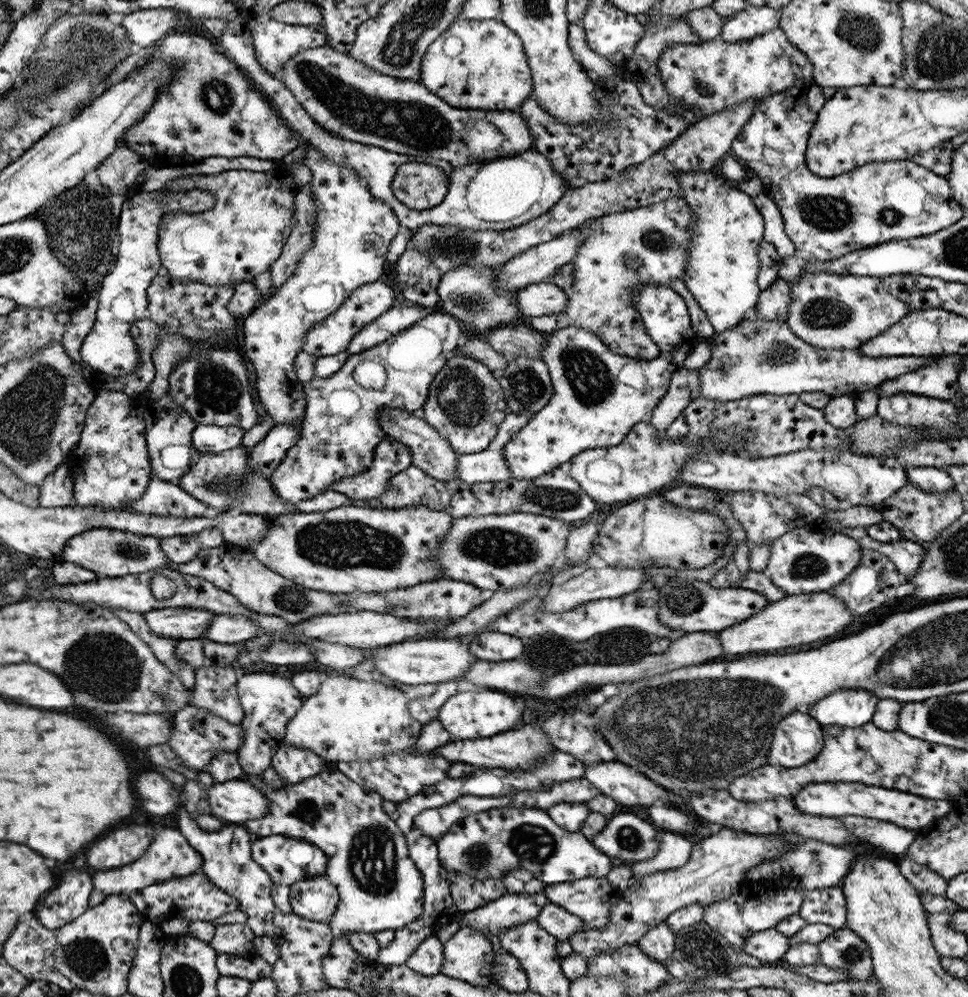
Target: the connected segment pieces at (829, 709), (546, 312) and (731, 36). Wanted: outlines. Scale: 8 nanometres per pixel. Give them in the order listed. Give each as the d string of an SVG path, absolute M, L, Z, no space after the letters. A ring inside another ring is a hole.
M838 689L803 711L821 726L857 728L871 722L878 701L864 689Z
M545 280L530 284L519 290L516 300L520 314L528 317L549 317L565 310L565 288Z
M748 3L746 9L726 19L719 37L725 42L741 42L742 40L749 40L756 36L763 36L769 30L774 30L778 25L779 14L772 7L754 6Z

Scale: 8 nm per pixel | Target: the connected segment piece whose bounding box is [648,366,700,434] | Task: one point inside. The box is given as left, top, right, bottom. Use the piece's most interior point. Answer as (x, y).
(684, 387)

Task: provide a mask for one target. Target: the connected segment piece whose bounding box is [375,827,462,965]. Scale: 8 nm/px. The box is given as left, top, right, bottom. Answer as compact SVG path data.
M413 827L405 834L405 839L407 840L410 859L414 860L417 869L422 873L422 879L424 879L424 896L422 896L424 912L414 922L410 922L406 926L395 930L394 939L388 943L386 949L380 950L378 958L375 960L375 962L384 965L404 965L422 941L426 940L430 935L436 935L444 925L459 921L462 915L462 912L454 904L454 899L452 899L448 884L448 872L439 862L437 842L434 839L430 839L428 835L424 835L416 827Z

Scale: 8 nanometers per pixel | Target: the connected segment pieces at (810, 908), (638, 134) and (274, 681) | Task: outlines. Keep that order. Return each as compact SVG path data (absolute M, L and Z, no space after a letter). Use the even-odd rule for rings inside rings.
M842 886L805 891L798 915L805 924L825 924L834 927L834 930L846 928L846 895Z
M569 23L568 32L568 45L574 58L582 63L582 67L588 70L588 75L596 83L594 97L598 97L597 113L592 114L589 121L570 126L542 110L534 94L530 94L516 112L524 118L532 132L534 149L552 160L554 171L562 173L562 179L576 188L602 181L627 167L648 160L652 154L662 152L666 146L670 146L694 122L647 104L636 83L618 65L588 47L586 31L581 24ZM607 114L611 114L609 119L605 119Z
M274 674L242 676L237 680L236 697L243 710L240 726L245 731L242 747L236 752L237 760L243 772L249 776L260 776L272 765L272 758L286 737L287 725L300 710L305 697L292 686L289 676L274 676Z

